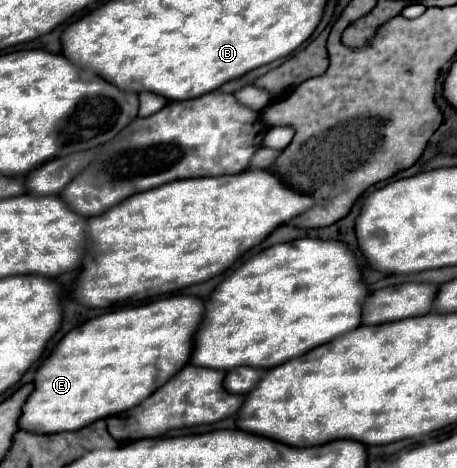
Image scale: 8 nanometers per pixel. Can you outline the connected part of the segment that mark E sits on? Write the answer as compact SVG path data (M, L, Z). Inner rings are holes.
M171 295L165 299L155 299L145 305L103 313L71 329L37 369L35 391L29 395L19 421L21 429L33 433L77 431L97 419L107 419L111 415L133 409L133 405L145 401L151 393L155 393L161 385L165 385L189 363L195 333L201 325L203 313L205 299L195 295Z

